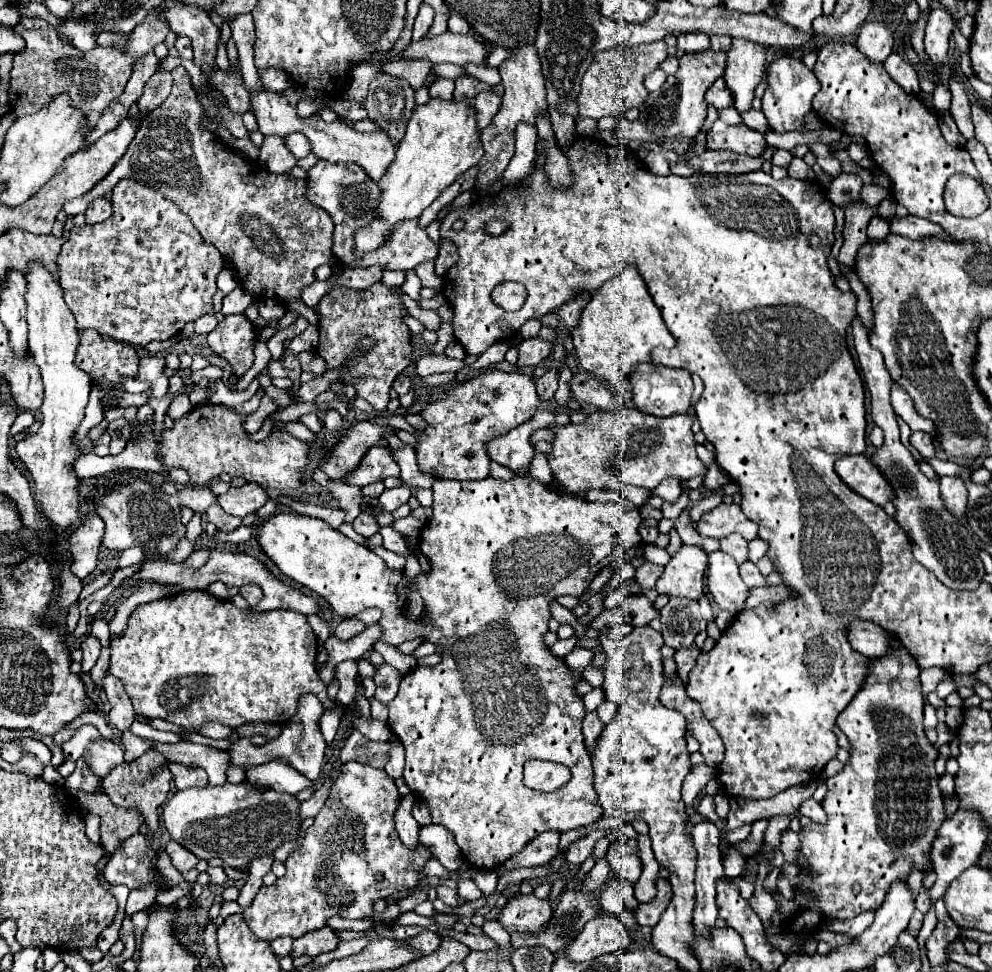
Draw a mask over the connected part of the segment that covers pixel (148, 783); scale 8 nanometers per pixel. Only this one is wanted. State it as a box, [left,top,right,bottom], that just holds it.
[102,750,172,842]

